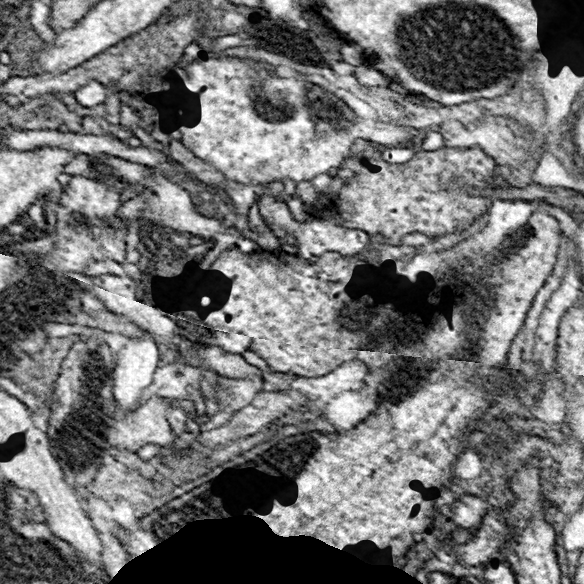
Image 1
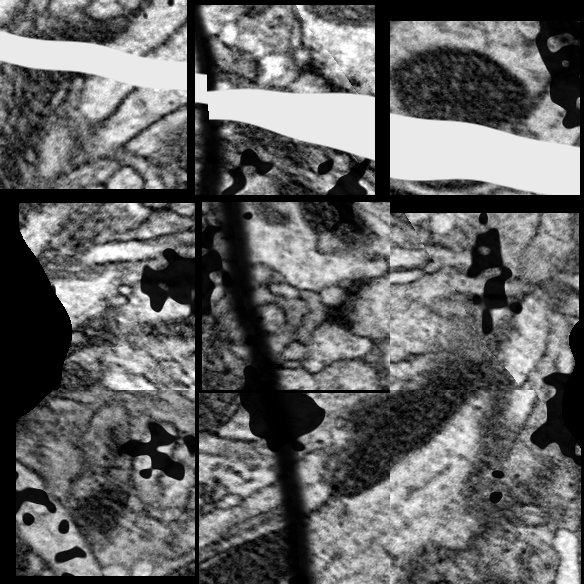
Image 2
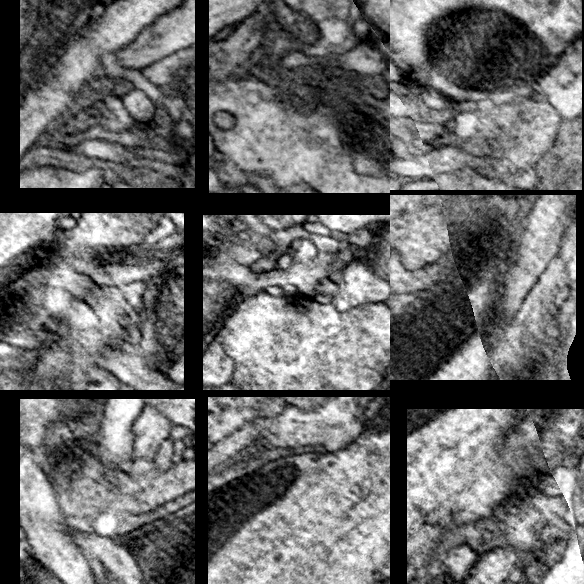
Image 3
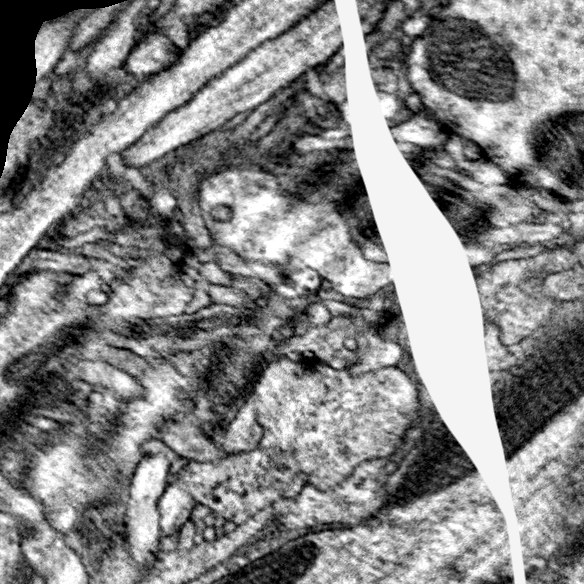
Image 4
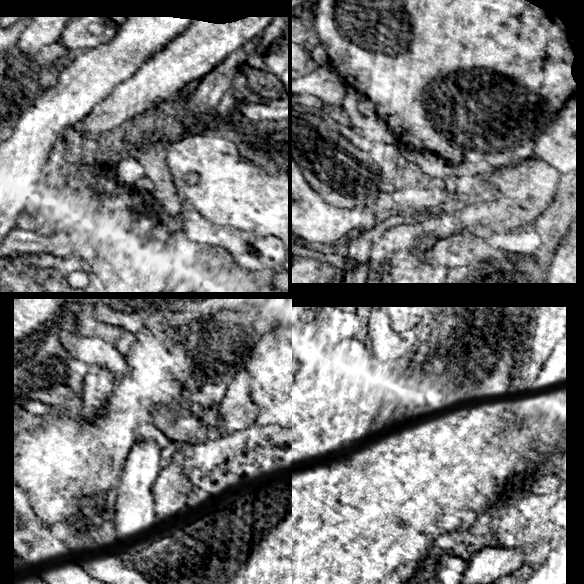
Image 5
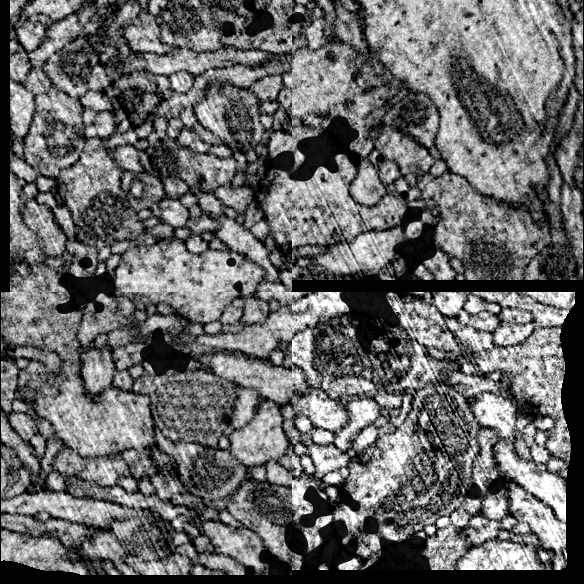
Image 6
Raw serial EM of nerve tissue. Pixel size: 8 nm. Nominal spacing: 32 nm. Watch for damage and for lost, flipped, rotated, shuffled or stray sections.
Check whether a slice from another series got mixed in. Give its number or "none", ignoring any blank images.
6

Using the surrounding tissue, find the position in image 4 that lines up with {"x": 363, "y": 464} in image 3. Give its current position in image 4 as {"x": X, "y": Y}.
{"x": 387, "y": 539}

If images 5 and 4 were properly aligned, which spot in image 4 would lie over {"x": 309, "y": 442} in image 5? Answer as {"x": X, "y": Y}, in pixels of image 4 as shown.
{"x": 334, "y": 458}

